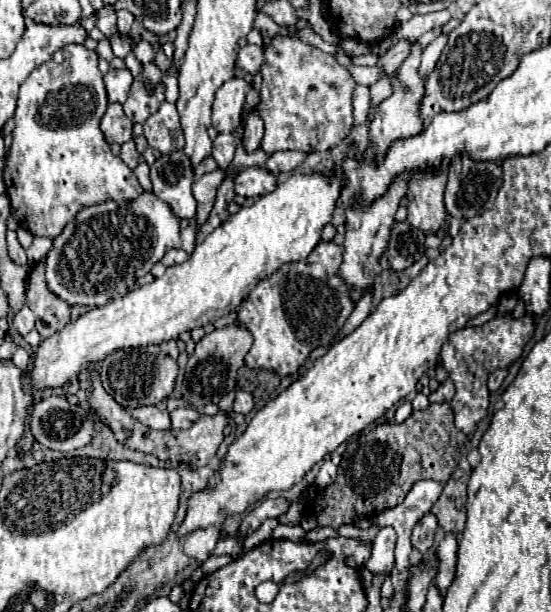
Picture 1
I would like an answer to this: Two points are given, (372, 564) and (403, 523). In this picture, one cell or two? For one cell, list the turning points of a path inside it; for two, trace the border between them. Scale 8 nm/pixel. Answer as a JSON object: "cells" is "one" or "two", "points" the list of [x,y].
{"cells":"two","points":[[380,529],[392,527],[397,533],[394,566],[390,571],[390,575]]}

